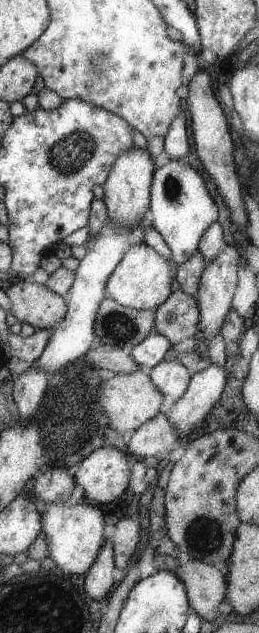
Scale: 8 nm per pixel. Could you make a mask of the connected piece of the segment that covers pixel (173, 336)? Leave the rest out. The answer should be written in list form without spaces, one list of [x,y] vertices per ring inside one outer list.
[[[174,292],[162,306],[154,310],[154,328],[152,332],[158,332],[166,336],[172,346],[180,344],[186,338],[192,338],[198,334],[198,304],[192,296],[186,292]]]

